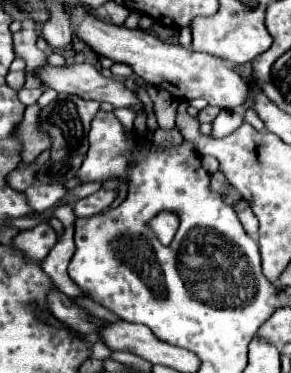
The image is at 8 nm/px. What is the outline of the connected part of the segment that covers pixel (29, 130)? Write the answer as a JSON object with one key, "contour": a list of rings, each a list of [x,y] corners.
{"contour":[[[37,105],[27,107],[25,115],[23,115],[23,121],[17,129],[17,139],[23,145],[23,161],[27,161],[27,163],[33,161],[45,149],[49,149],[49,145],[51,145],[51,139],[43,137],[43,133],[39,133],[37,113],[39,113]]]}

